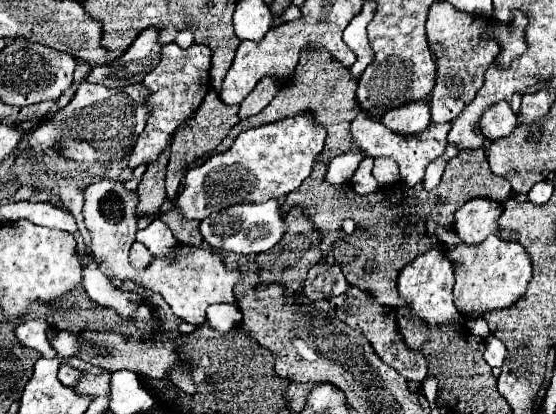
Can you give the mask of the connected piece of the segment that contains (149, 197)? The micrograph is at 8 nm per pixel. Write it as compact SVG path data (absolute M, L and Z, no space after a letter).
M170 144L166 150L156 158L154 162L148 164L148 170L142 176L142 182L138 184L138 214L158 214L162 202L166 200L166 190L164 190L164 178L166 178L166 164L170 158Z

